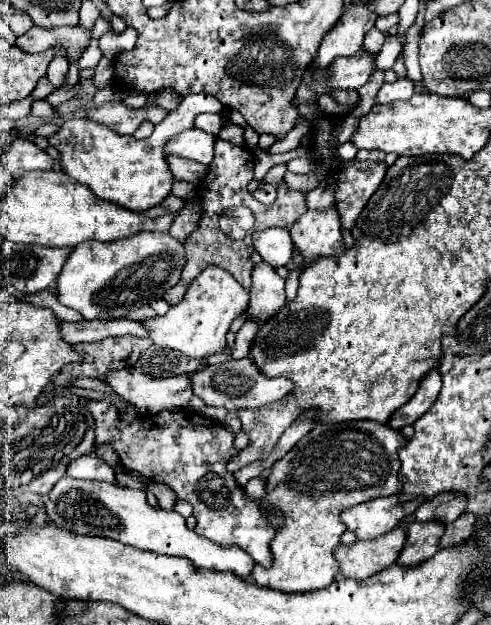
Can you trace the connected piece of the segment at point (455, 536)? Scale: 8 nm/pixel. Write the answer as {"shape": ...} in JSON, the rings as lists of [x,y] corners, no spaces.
{"shape":[[[461,514],[455,522],[445,526],[445,534],[439,542],[439,548],[453,548],[467,542],[467,538],[473,534],[475,528],[475,516],[473,514]]]}

